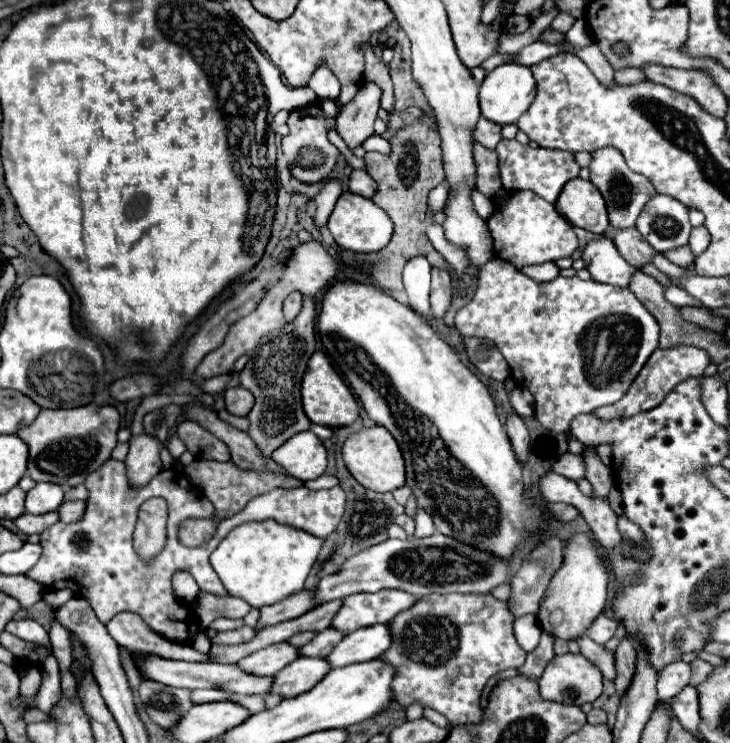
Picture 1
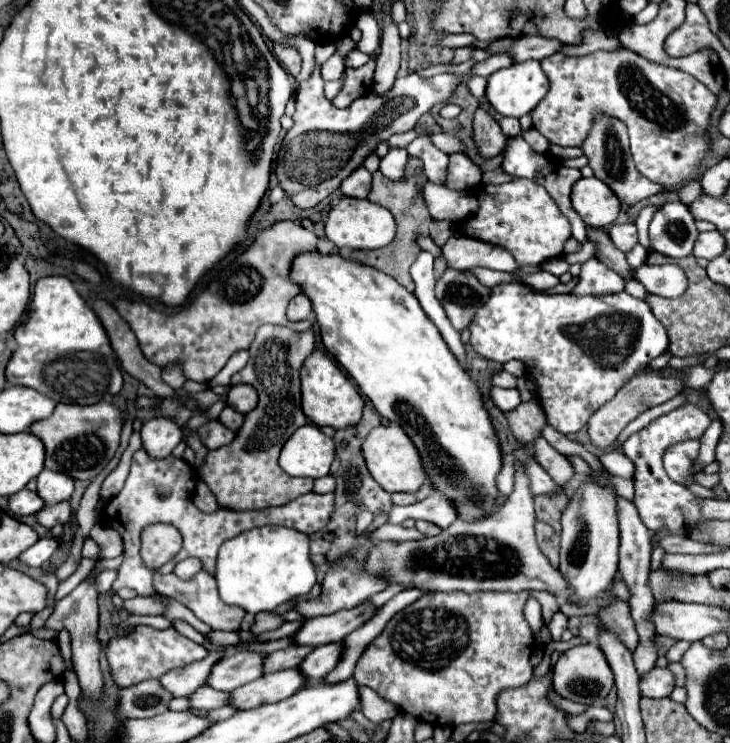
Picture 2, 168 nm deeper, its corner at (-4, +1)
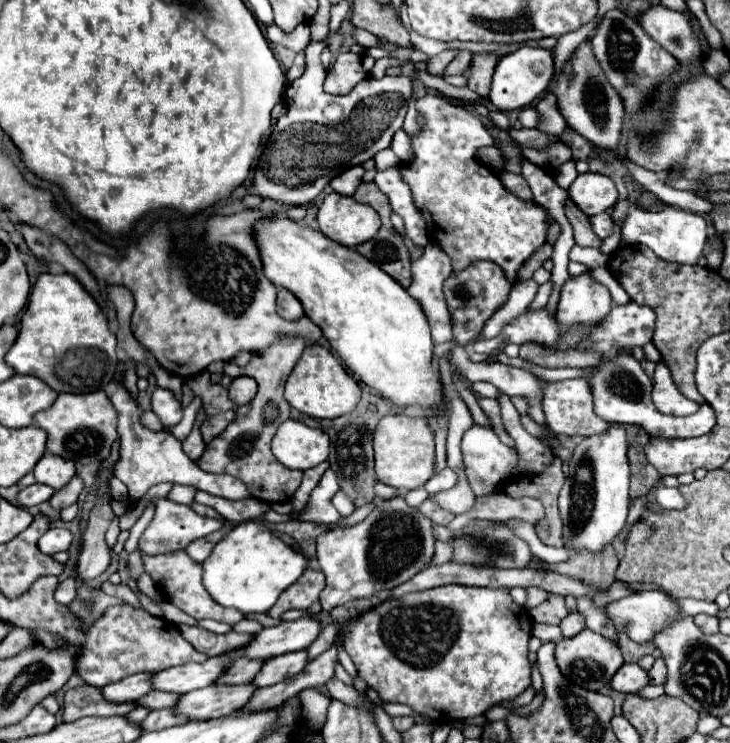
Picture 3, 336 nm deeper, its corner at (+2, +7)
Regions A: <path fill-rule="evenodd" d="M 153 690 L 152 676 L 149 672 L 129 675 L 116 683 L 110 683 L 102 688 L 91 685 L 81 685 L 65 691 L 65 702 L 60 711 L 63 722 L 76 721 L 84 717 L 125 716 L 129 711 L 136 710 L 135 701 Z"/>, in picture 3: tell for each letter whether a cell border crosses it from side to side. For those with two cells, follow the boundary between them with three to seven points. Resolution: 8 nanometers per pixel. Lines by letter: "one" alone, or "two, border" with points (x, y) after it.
A: two, border (100, 688), (101, 695), (107, 700), (112, 702), (134, 702)

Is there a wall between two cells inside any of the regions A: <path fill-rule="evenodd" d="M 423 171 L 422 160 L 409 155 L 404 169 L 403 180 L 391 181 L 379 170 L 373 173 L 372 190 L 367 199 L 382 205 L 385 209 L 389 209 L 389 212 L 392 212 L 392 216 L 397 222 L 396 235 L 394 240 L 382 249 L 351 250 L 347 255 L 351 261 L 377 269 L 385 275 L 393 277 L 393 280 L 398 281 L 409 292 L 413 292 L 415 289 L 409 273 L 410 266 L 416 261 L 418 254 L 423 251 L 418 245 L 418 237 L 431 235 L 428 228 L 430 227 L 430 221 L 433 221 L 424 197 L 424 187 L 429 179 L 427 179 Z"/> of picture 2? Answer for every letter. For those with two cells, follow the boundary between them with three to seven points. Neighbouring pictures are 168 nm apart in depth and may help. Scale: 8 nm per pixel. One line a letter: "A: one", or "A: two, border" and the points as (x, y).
A: one

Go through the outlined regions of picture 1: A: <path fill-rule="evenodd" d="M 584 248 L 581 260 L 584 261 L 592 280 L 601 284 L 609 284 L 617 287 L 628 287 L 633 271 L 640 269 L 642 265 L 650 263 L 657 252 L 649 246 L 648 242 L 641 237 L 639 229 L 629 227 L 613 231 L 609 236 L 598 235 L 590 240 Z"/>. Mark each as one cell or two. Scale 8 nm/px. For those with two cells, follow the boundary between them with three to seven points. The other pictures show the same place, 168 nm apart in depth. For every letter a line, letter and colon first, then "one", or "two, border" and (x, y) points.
A: two, border (610, 236), (612, 244), (620, 255), (636, 269)

